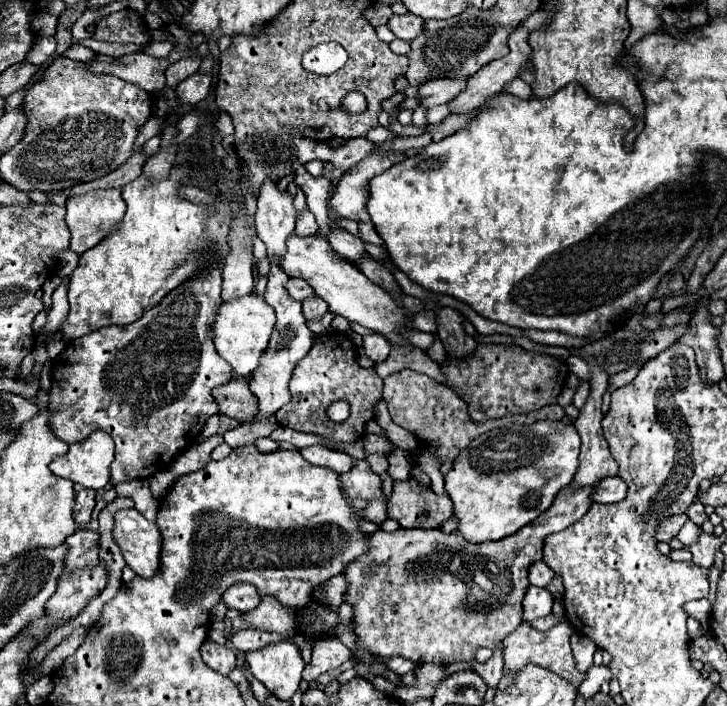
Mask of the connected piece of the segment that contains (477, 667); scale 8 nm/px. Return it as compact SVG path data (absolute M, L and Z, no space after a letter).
M498 646L494 650L494 656L486 664L474 661L473 669L482 676L482 680L486 682L488 688L496 688L500 678L502 678L502 664L504 664L504 660L502 660L502 646Z

